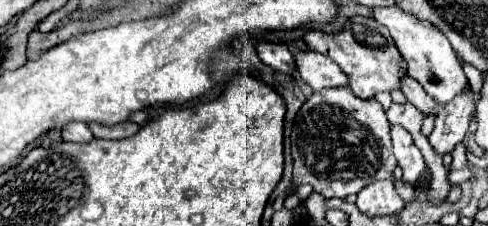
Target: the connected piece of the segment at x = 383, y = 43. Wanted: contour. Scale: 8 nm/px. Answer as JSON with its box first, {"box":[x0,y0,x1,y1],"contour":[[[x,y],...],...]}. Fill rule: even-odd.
{"box":[303,16,407,98],"contour":[[[353,16],[347,20],[345,30],[341,30],[337,34],[325,34],[319,30],[309,30],[303,34],[303,40],[311,50],[323,52],[339,64],[339,68],[349,78],[349,88],[359,98],[373,98],[373,94],[377,94],[381,90],[389,92],[391,88],[397,88],[401,76],[405,76],[405,72],[407,72],[407,66],[401,60],[387,28],[383,28],[373,18]]]}

